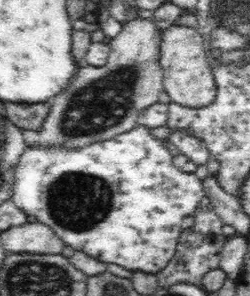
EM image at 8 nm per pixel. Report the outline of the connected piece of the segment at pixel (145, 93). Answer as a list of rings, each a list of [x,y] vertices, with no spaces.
[[[135,17],[121,25],[118,36],[109,42],[107,63],[101,67],[80,67],[69,85],[50,100],[51,110],[41,129],[23,131],[27,146],[84,148],[138,125],[140,112],[158,103],[164,90],[160,64],[162,32],[154,17]]]

